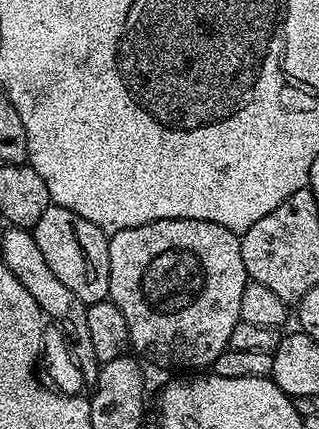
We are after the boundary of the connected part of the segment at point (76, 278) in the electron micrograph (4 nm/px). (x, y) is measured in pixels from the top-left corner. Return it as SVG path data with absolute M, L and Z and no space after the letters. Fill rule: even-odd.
M49 205L46 213L38 217L38 221L30 228L34 241L38 241L38 249L42 257L46 257L46 265L58 276L58 281L74 293L83 303L97 303L108 298L110 289L110 253L108 252L109 236L98 225L90 225L86 217L78 217L78 213L70 213L70 209L62 209Z

